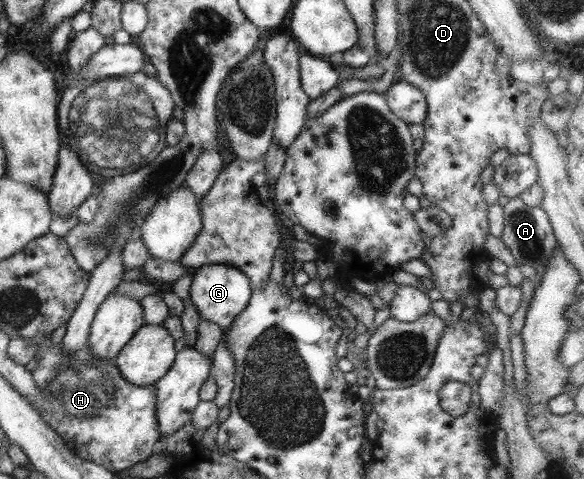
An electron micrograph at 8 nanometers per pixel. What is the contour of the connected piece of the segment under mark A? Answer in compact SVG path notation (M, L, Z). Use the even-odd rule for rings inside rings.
M520 197L508 199L508 202L503 206L503 232L500 237L514 257L516 266L522 264L532 267L538 264L544 265L550 260L550 254L557 246L544 210L539 206L534 208L526 206Z

